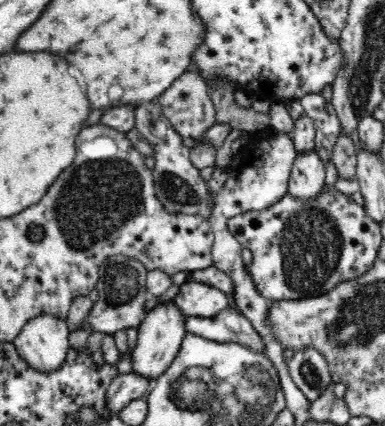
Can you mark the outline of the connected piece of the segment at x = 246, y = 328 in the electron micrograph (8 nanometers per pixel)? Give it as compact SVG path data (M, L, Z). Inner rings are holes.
M224 308L211 318L186 318L185 329L187 334L217 342L237 342L255 353L266 354L263 337L237 308Z

